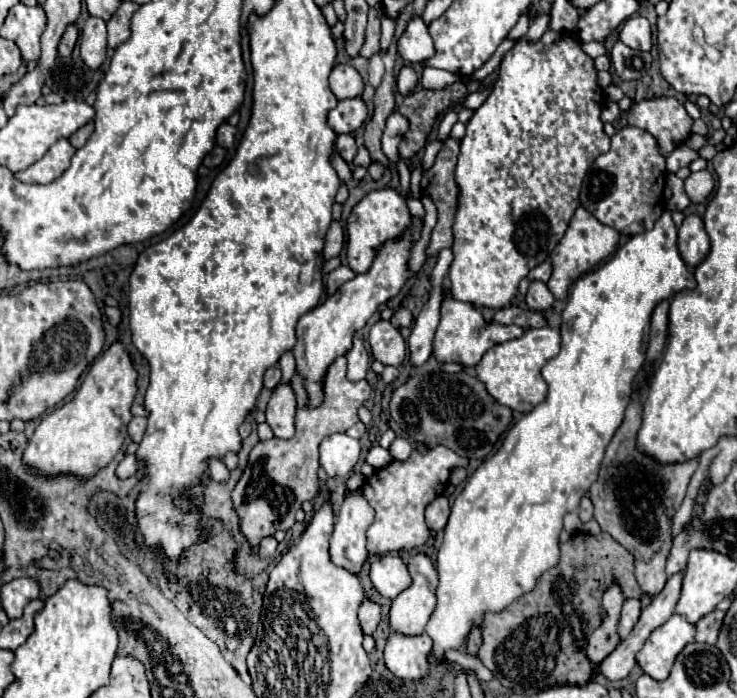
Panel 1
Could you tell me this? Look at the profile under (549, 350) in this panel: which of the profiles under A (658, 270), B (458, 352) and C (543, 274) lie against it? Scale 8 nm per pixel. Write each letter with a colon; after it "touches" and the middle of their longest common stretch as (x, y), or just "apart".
A: touches (543, 376)
B: touches (494, 345)
C: apart

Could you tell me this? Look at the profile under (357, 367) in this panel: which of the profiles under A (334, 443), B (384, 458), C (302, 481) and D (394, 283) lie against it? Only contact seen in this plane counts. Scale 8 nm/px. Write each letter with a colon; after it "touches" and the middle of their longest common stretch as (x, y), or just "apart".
A: apart
B: apart
C: touches (346, 372)
D: touches (351, 346)

